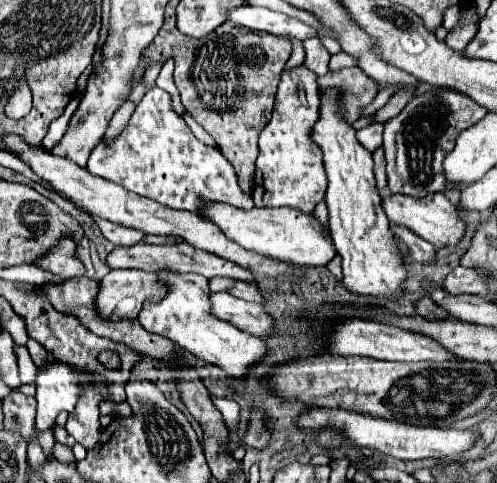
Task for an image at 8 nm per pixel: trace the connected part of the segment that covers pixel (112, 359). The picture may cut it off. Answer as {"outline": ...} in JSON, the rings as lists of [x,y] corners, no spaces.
{"outline":[[[104,350],[104,352],[100,352],[100,354],[98,354],[98,360],[102,362],[102,366],[104,366],[104,368],[118,370],[118,364],[120,364],[120,360],[118,360],[118,354],[116,354],[116,352]]]}

